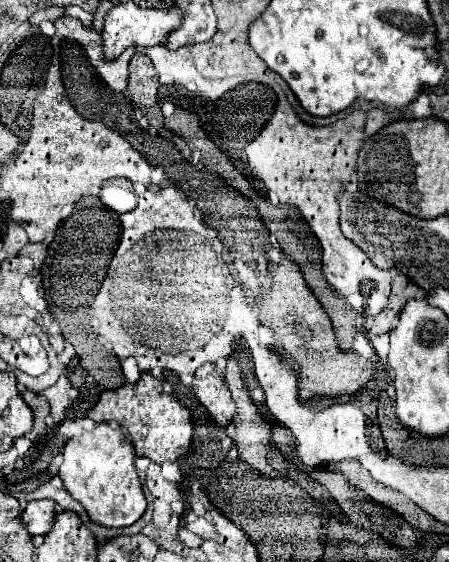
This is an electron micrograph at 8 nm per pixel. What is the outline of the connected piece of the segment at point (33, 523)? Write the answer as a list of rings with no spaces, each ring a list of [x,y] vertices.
[[[50,499],[30,501],[26,509],[22,511],[22,523],[26,523],[26,529],[30,535],[46,535],[54,525],[56,515],[56,503]]]

